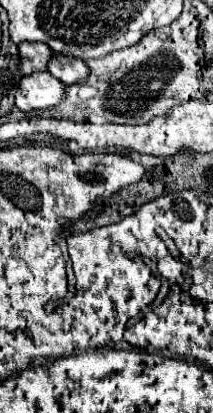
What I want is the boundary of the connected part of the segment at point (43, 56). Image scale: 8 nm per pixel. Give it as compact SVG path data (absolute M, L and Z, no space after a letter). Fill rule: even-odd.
M21 43L19 55L21 55L21 71L25 75L31 75L33 71L45 71L45 63L49 63L53 51L51 47L45 47L45 43Z

